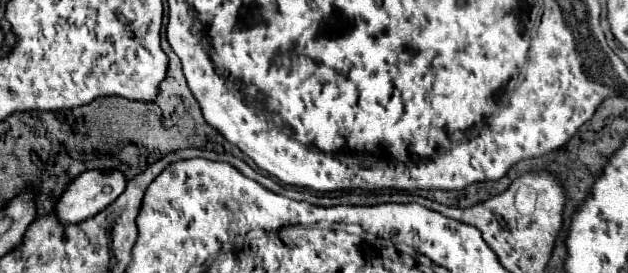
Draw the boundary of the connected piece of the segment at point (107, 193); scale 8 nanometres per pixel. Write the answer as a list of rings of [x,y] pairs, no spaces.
[[[85,171],[61,193],[53,207],[61,225],[81,223],[107,205],[111,205],[125,189],[127,181],[119,171]]]

